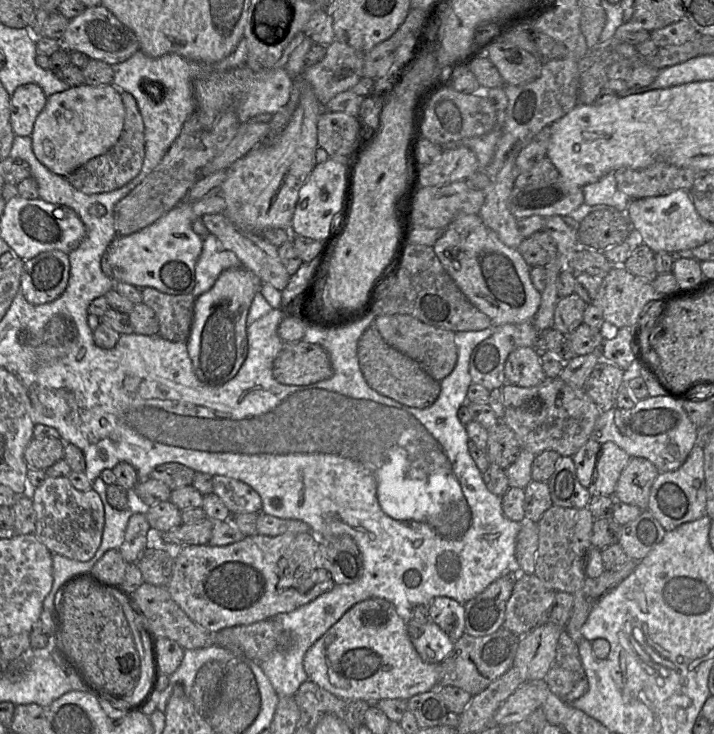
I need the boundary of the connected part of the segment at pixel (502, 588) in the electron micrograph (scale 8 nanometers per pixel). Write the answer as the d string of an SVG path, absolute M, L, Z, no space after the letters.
M509 573L496 579L483 592L463 604L465 633L481 637L493 634L502 627L506 604L518 575Z

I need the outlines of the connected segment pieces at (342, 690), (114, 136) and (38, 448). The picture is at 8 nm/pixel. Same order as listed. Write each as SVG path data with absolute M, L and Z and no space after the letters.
M369 598L352 606L308 649L303 666L308 680L332 694L370 703L387 698L408 700L416 694L433 690L438 685L441 672L441 663L427 663L416 651L407 631L406 615L381 598Z
M82 84L77 87L70 87L66 91L55 93L48 96L43 110L40 112L34 123L34 128L31 135L32 149L36 158L53 173L60 175L62 177L66 177L69 176L72 172L74 172L77 168L84 165L89 160L106 153L117 142L123 130L123 125L125 121L125 106L122 101L121 92L124 91L120 91L116 86L112 84L100 86Z
M60 438L33 439L24 450L24 460L29 469L46 470L64 458L65 442Z

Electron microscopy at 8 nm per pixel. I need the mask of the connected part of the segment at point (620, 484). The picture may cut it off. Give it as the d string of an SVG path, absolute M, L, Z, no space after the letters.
M631 457L618 479L613 498L647 510L652 484L659 470L648 459Z

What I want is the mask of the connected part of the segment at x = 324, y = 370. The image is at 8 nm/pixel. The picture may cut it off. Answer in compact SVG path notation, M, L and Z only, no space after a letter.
M300 340L284 344L273 362L273 377L285 385L310 385L333 375L325 349Z

